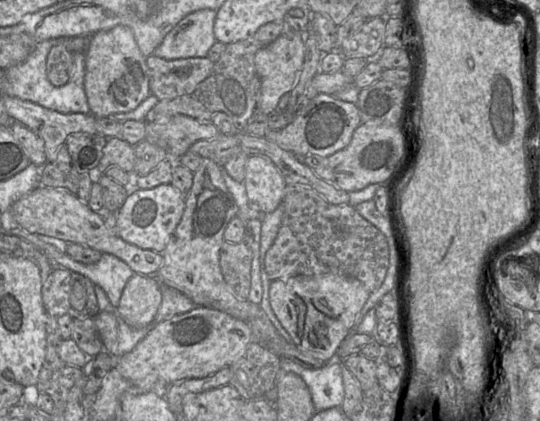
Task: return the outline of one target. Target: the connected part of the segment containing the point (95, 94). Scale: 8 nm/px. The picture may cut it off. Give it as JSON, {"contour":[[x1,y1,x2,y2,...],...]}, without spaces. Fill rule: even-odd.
{"contour":[[116,25,89,37,85,51,84,90,90,113,95,117,108,117,114,113,132,111,151,94,146,57,140,51,131,28,125,25]]}

